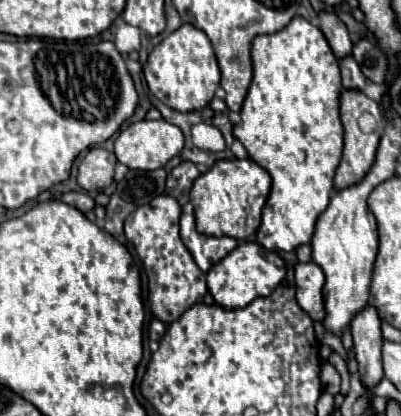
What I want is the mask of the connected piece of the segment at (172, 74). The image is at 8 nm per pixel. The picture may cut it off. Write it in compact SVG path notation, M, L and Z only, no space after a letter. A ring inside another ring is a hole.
M184 23L150 51L148 63L144 67L144 77L148 89L164 105L188 113L188 111L198 111L212 101L220 85L220 67L206 33Z

